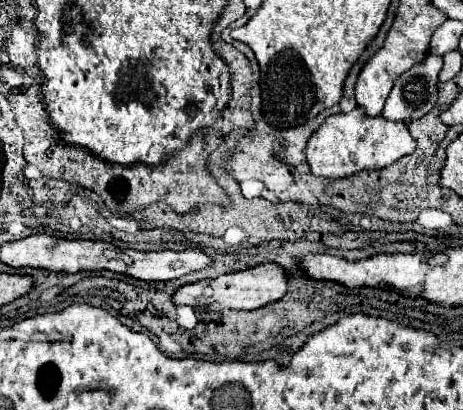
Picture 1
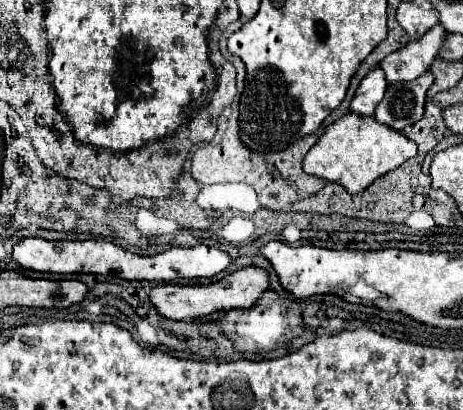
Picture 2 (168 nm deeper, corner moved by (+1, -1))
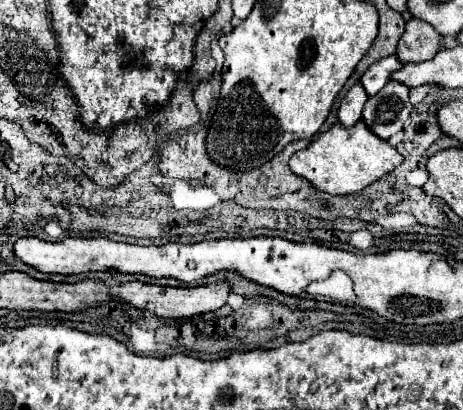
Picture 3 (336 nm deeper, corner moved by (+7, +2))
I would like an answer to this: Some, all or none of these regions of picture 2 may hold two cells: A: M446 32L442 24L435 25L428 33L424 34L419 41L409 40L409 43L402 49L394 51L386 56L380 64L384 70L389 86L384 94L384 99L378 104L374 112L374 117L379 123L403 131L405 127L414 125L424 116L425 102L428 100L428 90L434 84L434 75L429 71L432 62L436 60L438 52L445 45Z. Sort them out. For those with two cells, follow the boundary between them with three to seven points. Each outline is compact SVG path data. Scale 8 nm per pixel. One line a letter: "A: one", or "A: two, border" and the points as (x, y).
A: two, border (428, 70), (425, 70), (412, 80), (397, 80), (389, 84)

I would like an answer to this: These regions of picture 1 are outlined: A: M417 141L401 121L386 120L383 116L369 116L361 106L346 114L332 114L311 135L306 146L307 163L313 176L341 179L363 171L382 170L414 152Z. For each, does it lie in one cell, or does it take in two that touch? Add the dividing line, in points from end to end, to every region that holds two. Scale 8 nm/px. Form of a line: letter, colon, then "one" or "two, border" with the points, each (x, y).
A: one

